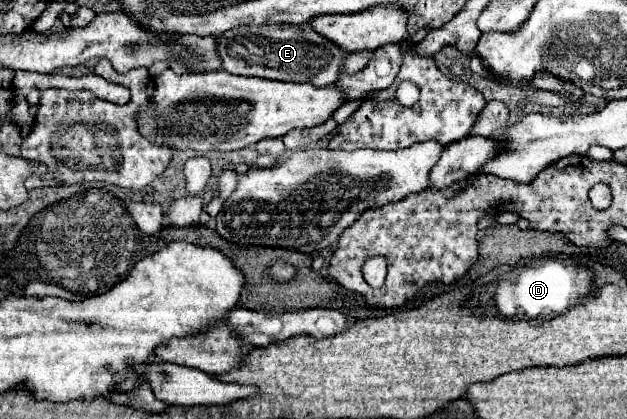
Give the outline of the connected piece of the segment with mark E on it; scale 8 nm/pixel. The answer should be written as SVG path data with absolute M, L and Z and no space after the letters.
M310 24L240 26L220 34L216 46L226 72L284 82L312 82L316 86L336 82L340 78L340 66L344 66L348 56L348 52L320 36Z

